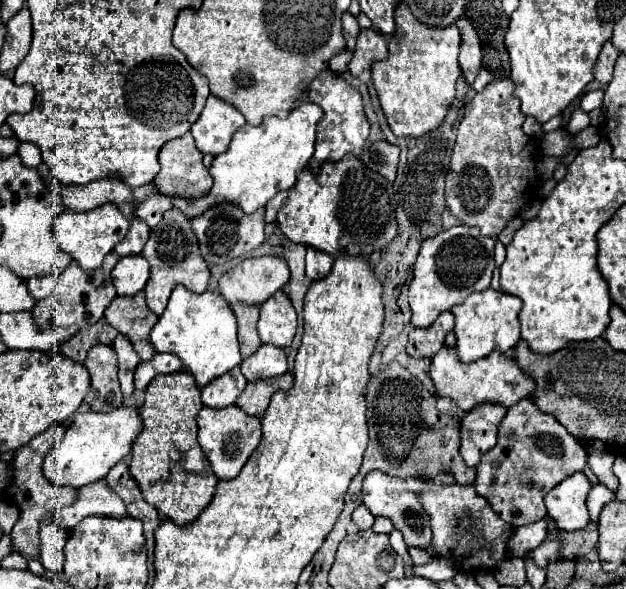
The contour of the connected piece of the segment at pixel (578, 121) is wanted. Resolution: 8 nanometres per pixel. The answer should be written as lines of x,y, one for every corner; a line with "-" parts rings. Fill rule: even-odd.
576,109
576,111
572,113
572,117
570,117
568,131
576,135
576,133
580,133
582,129
586,129
588,125
590,125
590,117
588,117
588,113
582,111
582,109

